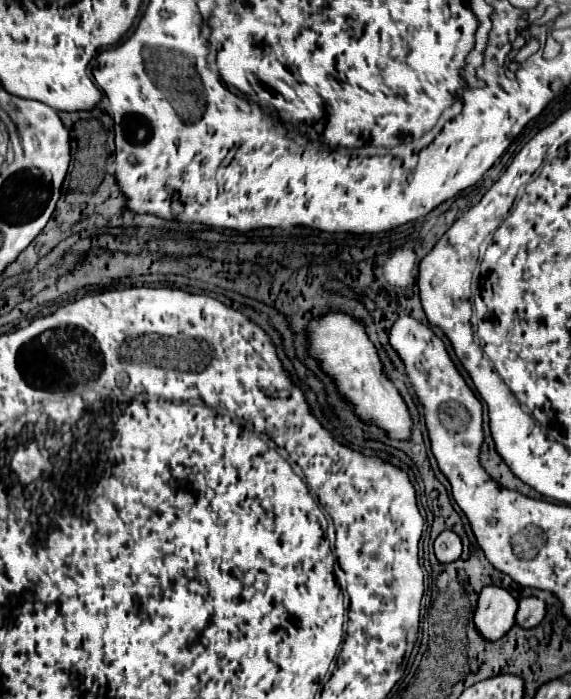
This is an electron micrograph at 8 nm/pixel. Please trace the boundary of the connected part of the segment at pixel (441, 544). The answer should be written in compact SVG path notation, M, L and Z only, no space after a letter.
M441 532L437 538L435 538L435 558L443 564L449 564L449 562L455 562L459 556L461 556L461 540L455 532Z

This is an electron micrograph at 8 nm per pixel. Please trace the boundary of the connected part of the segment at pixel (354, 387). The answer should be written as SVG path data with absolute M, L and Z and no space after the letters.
M329 312L321 320L309 324L309 352L321 362L321 368L337 382L341 394L355 404L355 412L365 422L375 422L391 438L409 440L411 438L411 416L399 396L395 384L391 384L381 372L381 360L375 352L375 346L365 334L365 328L359 320L349 314Z

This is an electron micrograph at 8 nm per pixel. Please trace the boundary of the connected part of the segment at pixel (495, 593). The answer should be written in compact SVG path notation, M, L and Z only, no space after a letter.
M485 586L479 592L477 608L473 612L475 630L483 634L489 642L499 640L515 624L517 600L499 586Z

